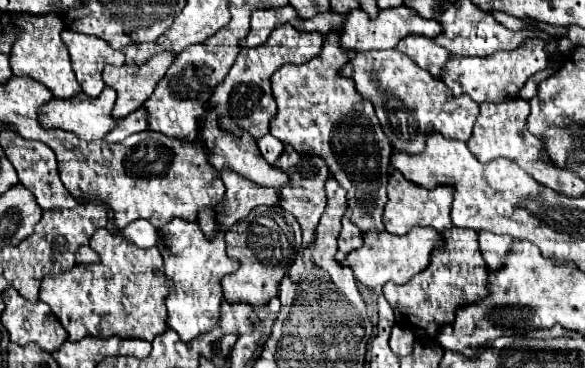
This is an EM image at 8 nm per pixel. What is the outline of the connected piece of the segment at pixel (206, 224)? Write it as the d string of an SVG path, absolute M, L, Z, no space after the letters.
M201 208L201 210L197 212L197 222L199 222L199 228L201 228L201 232L205 234L205 238L213 240L215 232L219 230L219 224L217 224L217 220L215 220L215 210L213 210L213 208Z

